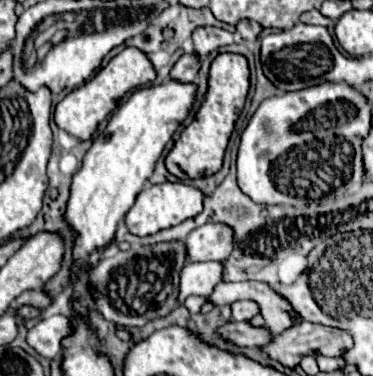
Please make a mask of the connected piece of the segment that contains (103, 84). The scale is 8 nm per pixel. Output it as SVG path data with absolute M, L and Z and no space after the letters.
M126 47L124 51L120 51L116 57L110 59L110 63L106 67L102 67L90 81L86 81L82 87L74 89L72 93L68 93L54 111L54 121L60 129L68 131L70 135L78 137L80 141L88 141L92 137L92 133L96 131L96 127L116 109L118 101L134 87L152 83L156 79L156 71L152 67L152 63L148 61L148 57L136 49L136 47Z

